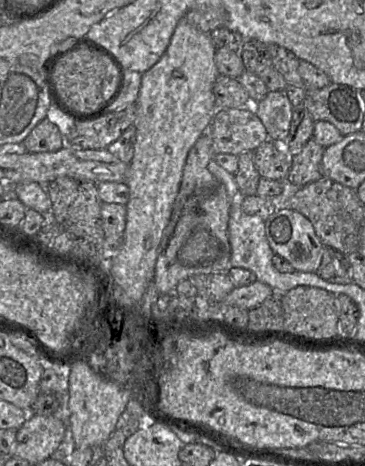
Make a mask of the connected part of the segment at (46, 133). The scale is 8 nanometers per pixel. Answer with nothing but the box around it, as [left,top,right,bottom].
[22,119,66,152]

